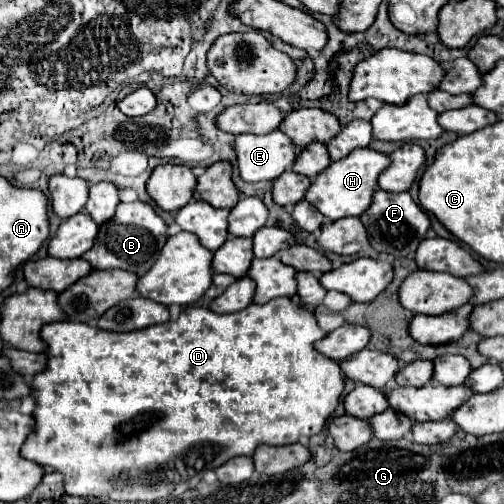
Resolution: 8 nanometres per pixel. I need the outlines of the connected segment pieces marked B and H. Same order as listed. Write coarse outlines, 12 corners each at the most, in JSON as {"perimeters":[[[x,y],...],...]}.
{"perimeters":[[[120,203],[84,259],[144,275],[166,223],[150,203]],[[390,157],[334,161],[306,199],[330,221],[362,215]]]}

